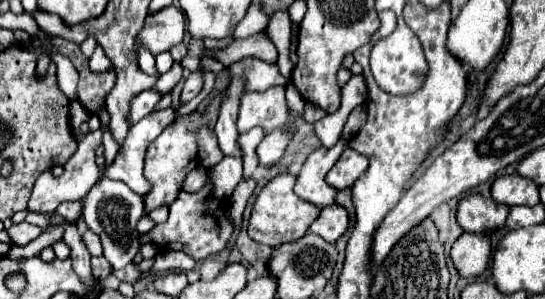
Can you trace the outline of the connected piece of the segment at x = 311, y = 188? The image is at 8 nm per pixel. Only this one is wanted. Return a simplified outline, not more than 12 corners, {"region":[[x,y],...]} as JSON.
{"region":[[346,139],[314,149],[302,165],[294,193],[316,207],[334,205],[324,177]]}

